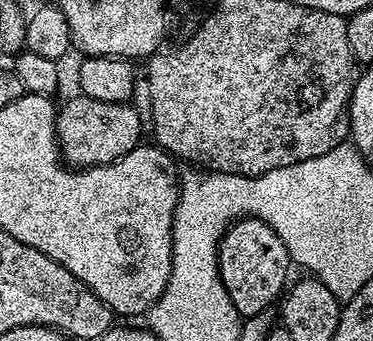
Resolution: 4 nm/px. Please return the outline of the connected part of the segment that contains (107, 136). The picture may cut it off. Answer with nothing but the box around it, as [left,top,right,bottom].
[58,93,142,169]

